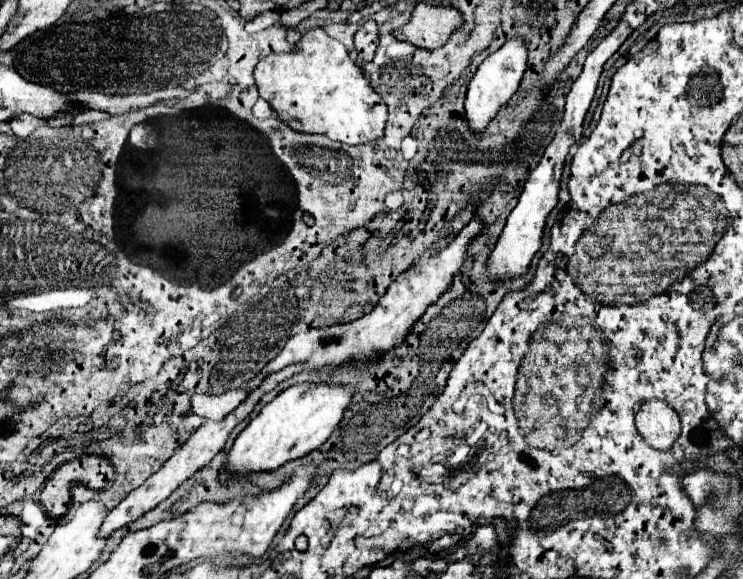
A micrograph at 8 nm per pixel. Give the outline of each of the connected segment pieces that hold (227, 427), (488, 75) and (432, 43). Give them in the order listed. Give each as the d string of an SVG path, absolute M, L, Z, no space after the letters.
M294 364L294 366L288 366L288 368L284 368L282 372L276 372L276 374L270 374L264 382L262 382L262 386L260 388L256 388L256 390L252 390L250 394L248 394L248 398L230 414L230 416L226 416L222 422L212 422L212 420L206 420L192 436L190 436L190 440L186 442L186 444L182 444L176 452L174 452L174 456L170 458L170 460L166 460L164 462L164 466L156 472L156 474L152 474L140 488L136 488L134 492L130 492L128 494L128 498L124 498L114 510L110 510L108 512L108 516L106 516L106 520L102 522L102 528L100 528L100 532L98 532L98 536L110 536L114 530L118 530L118 528L122 528L122 526L126 526L126 524L130 524L130 522L134 522L134 520L138 520L142 514L146 514L146 512L150 512L150 510L154 510L162 500L166 500L182 482L186 482L190 476L194 476L196 474L196 470L200 470L200 468L204 468L206 464L210 464L210 460L224 448L224 444L226 444L226 440L228 440L228 436L230 436L230 432L234 430L234 426L236 424L240 424L244 418L248 418L250 416L250 412L254 410L254 406L260 402L260 398L266 394L266 392L270 392L270 390L274 390L280 382L284 382L286 378L290 378L292 374L298 374L302 370L302 364Z
M512 38L506 40L504 46L500 50L496 50L494 54L490 54L478 68L478 72L474 74L474 78L470 80L468 86L468 94L466 94L466 120L472 132L484 132L490 124L490 120L498 114L498 110L514 96L514 92L520 86L522 74L526 70L526 58L528 58L528 50L522 38Z
M418 4L406 26L396 30L396 38L410 42L418 48L436 50L444 46L454 30L464 24L464 18L454 6L428 6Z

